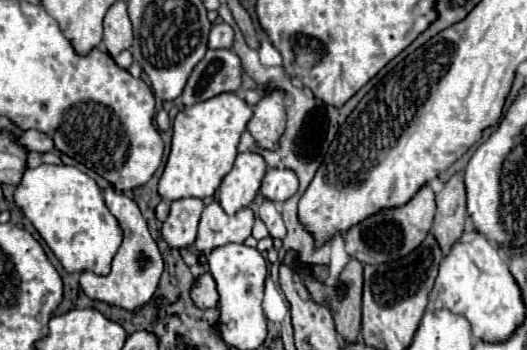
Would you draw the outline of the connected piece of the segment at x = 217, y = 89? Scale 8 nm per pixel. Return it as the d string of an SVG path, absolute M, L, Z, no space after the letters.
M208 49L204 59L194 67L180 101L190 107L212 99L220 93L234 93L242 83L242 67L230 49Z

